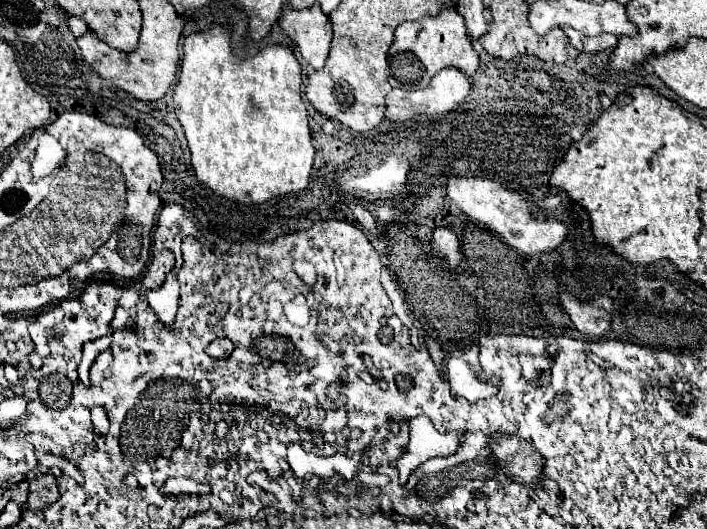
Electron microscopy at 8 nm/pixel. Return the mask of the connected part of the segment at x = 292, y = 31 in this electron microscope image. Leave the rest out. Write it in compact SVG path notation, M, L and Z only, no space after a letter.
M284 5L280 27L298 45L302 57L314 69L324 67L332 41L332 25L318 5L300 11L292 5Z

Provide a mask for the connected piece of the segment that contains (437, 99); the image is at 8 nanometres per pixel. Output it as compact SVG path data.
M446 67L444 71L438 71L430 85L422 91L406 91L404 87L392 89L386 95L386 117L392 121L404 121L410 119L412 113L428 113L428 115L440 115L446 111L454 111L460 103L470 93L470 85L472 85L472 77L464 75L460 69L456 67Z

